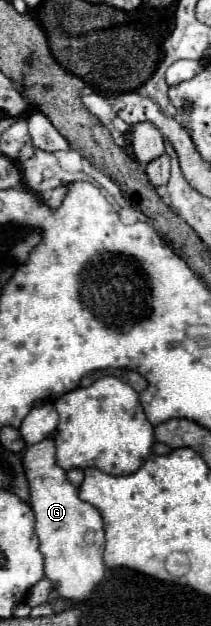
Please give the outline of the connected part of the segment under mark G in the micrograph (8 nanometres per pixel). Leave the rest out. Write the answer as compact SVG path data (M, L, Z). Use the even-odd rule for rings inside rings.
M44 438L38 444L32 444L24 452L24 470L26 478L30 484L30 506L34 508L36 514L36 532L40 536L40 550L44 552L46 558L46 578L52 582L54 590L58 592L60 598L70 600L70 602L84 602L92 596L94 588L102 582L104 578L104 562L102 562L102 552L104 552L104 528L102 528L102 518L98 510L78 498L78 490L68 482L66 472L56 464L54 458L54 440Z

